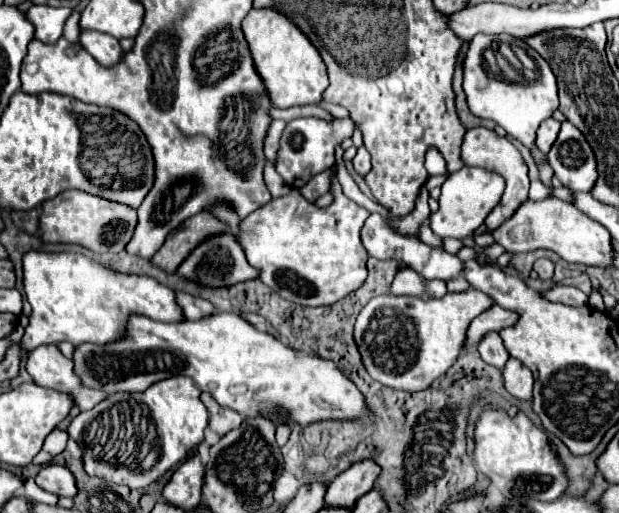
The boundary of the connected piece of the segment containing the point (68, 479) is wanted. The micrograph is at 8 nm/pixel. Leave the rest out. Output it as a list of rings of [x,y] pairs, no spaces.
[[[47,465],[39,471],[35,477],[37,485],[49,493],[55,493],[59,497],[75,497],[77,485],[73,473],[63,465]]]

